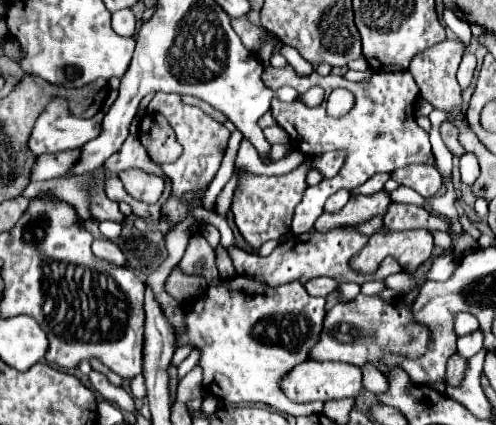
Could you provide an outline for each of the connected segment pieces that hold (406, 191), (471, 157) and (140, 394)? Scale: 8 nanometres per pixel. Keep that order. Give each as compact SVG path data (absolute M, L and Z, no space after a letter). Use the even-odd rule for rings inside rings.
M398 187L396 191L392 191L390 193L390 197L392 197L392 201L406 201L406 203L416 203L416 205L426 205L426 199L422 197L422 195L418 195L414 189L410 189L410 187Z
M464 153L460 157L460 173L466 185L472 185L480 175L480 167L474 153Z
M138 375L130 381L130 393L134 399L144 399L146 397L146 385L144 385L144 377Z

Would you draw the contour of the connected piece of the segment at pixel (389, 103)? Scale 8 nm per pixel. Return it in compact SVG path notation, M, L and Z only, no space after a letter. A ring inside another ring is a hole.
M268 67L262 75L262 81L268 89L278 91L280 87L288 85L294 87L296 91L304 93L314 85L320 85L326 93L330 93L336 87L350 89L356 95L356 107L350 111L350 115L342 119L332 119L326 115L326 103L322 103L316 109L306 107L302 101L294 103L282 103L276 97L272 99L272 109L274 109L274 119L278 125L290 135L290 143L304 155L322 155L326 151L336 151L344 149L348 153L346 163L342 165L340 173L332 179L324 179L316 187L308 187L304 193L304 199L298 203L294 219L292 219L292 233L300 235L312 229L314 221L322 215L324 203L330 195L334 195L338 189L348 189L352 191L354 187L362 185L376 173L392 173L400 167L406 167L410 163L420 163L420 165L434 165L434 153L428 141L428 133L416 123L414 117L414 107L418 99L418 85L410 77L408 71L398 71L398 73L374 73L368 81L360 83L350 83L344 77L336 75L326 75L320 77L316 71L310 77L298 77L292 67L284 69L274 69Z

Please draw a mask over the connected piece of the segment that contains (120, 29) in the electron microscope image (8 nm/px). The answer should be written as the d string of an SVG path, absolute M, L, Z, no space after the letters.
M132 9L114 11L114 13L112 13L112 29L114 29L118 35L124 35L124 37L136 35L136 19L134 19L134 11L132 11Z

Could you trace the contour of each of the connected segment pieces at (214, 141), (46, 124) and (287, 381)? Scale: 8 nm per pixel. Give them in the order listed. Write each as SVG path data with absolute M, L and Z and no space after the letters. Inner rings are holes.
M156 93L154 99L148 105L148 111L150 113L162 113L168 119L168 123L172 125L180 145L184 147L184 153L176 163L159 165L160 169L166 173L166 177L172 181L172 197L162 207L162 213L166 213L172 223L178 223L178 221L184 219L184 215L188 211L188 205L180 201L180 195L186 193L186 191L204 189L214 179L214 175L220 167L220 161L224 157L224 151L228 147L230 131L222 123L208 117L202 109L184 105L180 101L180 95L176 95L176 93Z
M56 97L40 113L40 117L38 117L36 125L34 125L32 137L28 141L28 147L36 155L42 155L42 153L58 153L58 151L66 151L66 149L78 149L78 147L86 145L86 141L98 137L98 133L102 131L102 117L104 117L104 111L100 111L92 119L78 117L78 115L74 115L70 111L70 107L68 107L68 103L66 103L64 97Z
M306 361L300 363L296 369L292 369L284 379L282 379L282 391L286 393L288 399L296 403L308 403L308 401L330 401L330 399L358 399L362 395L364 385L362 385L362 369L350 363L328 363L328 361Z

